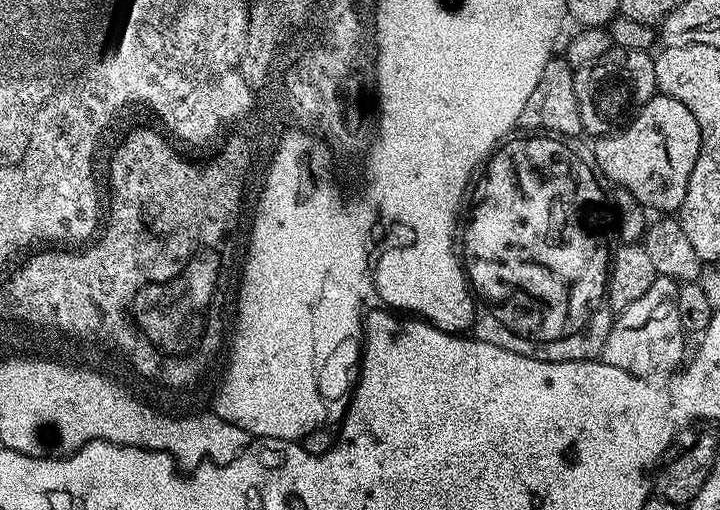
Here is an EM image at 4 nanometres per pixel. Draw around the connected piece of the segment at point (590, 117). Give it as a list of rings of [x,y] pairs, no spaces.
[[[613,46],[606,54],[602,54],[602,58],[598,58],[598,62],[590,62],[590,66],[582,66],[575,69],[576,77],[574,78],[574,95],[578,97],[578,114],[582,114],[582,126],[587,135],[592,135],[592,138],[607,138],[613,134],[619,133],[621,130],[633,123],[635,114],[639,108],[647,109],[651,105],[652,97],[657,95],[658,89],[656,87],[656,75],[654,74],[654,56],[651,51],[644,51],[642,49],[626,49],[617,48]]]

